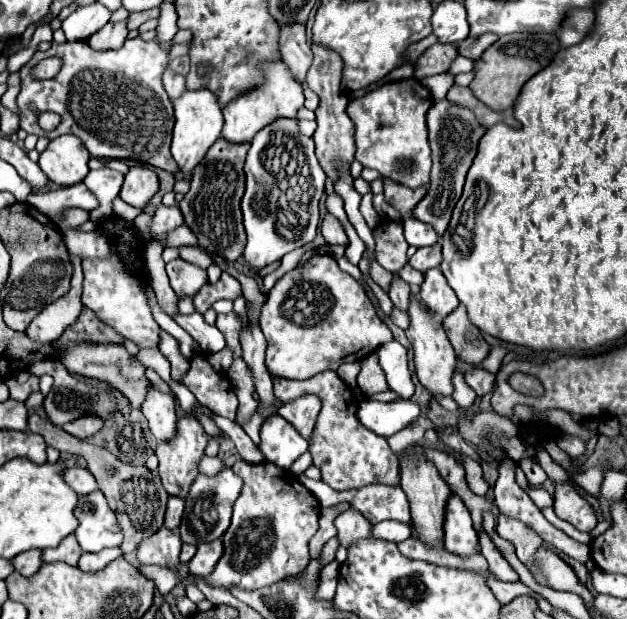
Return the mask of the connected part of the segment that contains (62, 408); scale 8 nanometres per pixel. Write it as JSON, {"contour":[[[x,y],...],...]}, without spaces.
{"contour":[[[38,360],[38,362],[32,362],[30,368],[28,368],[32,374],[52,374],[54,378],[54,386],[52,390],[48,392],[48,396],[44,398],[44,410],[46,410],[46,416],[52,424],[56,426],[62,426],[66,422],[72,422],[76,418],[80,418],[82,414],[100,414],[102,418],[106,418],[112,408],[114,408],[114,402],[112,398],[104,392],[104,390],[98,390],[78,378],[74,378],[64,366],[60,360]]]}

